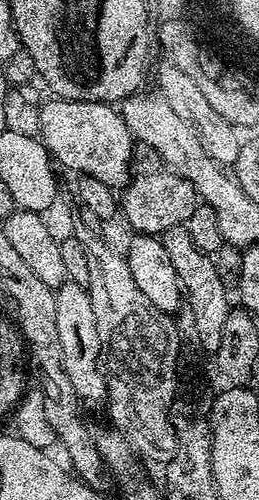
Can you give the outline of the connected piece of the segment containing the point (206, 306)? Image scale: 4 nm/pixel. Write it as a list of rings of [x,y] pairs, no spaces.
[[[184,225],[171,227],[166,233],[160,234],[160,239],[163,247],[167,247],[167,256],[171,258],[171,263],[175,267],[175,275],[179,275],[184,296],[194,312],[202,346],[206,350],[216,351],[231,302],[229,302],[230,294],[219,281],[213,258],[210,254],[199,251],[199,247],[195,247],[195,242],[191,240],[191,235],[187,235]]]

